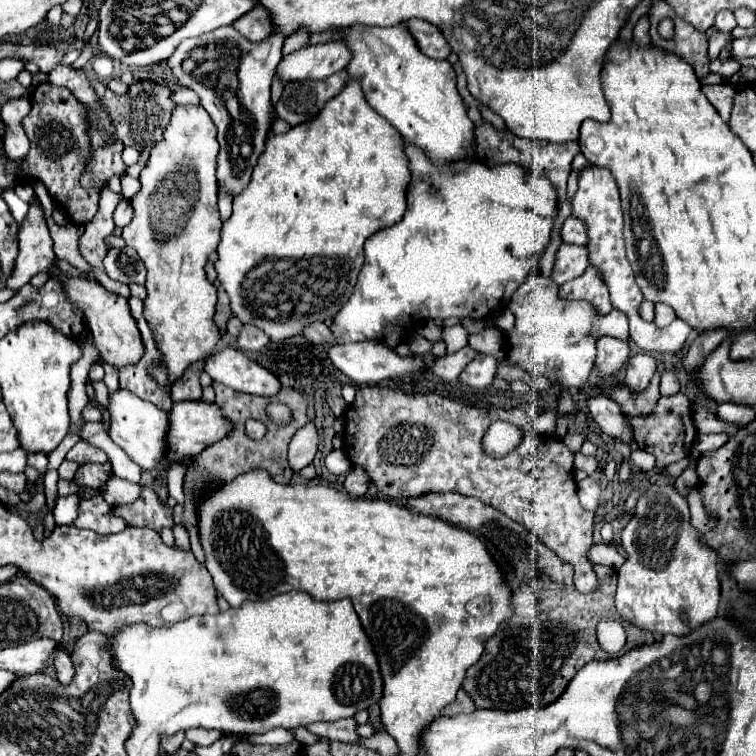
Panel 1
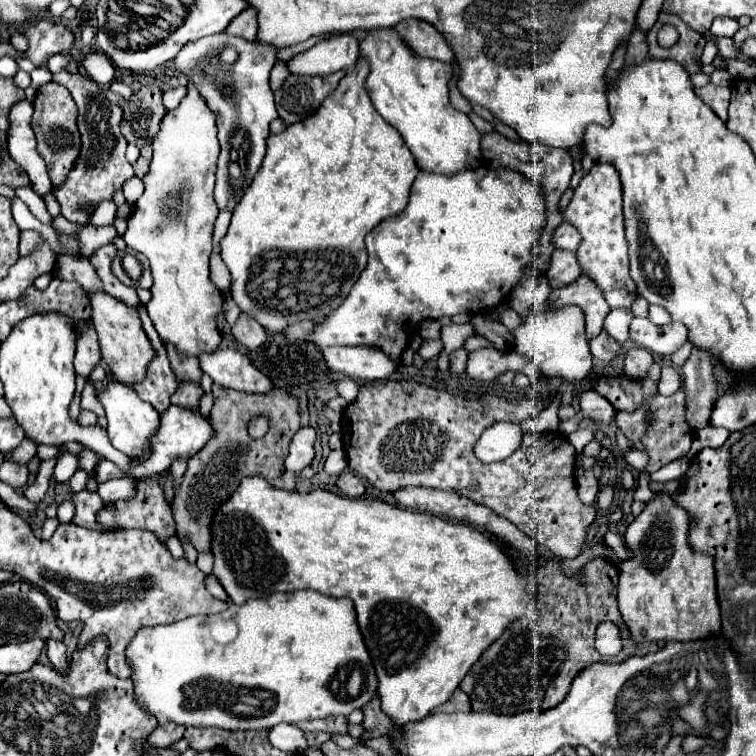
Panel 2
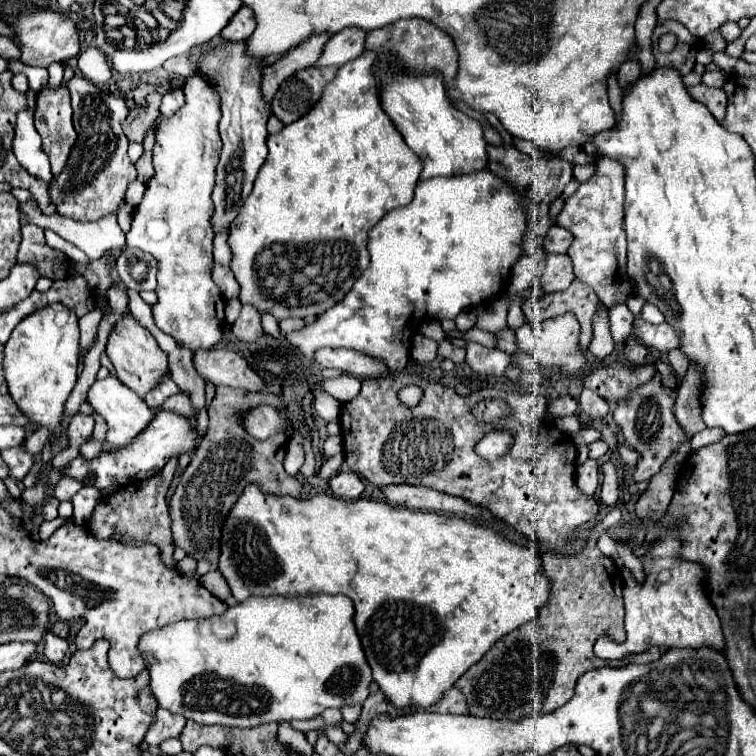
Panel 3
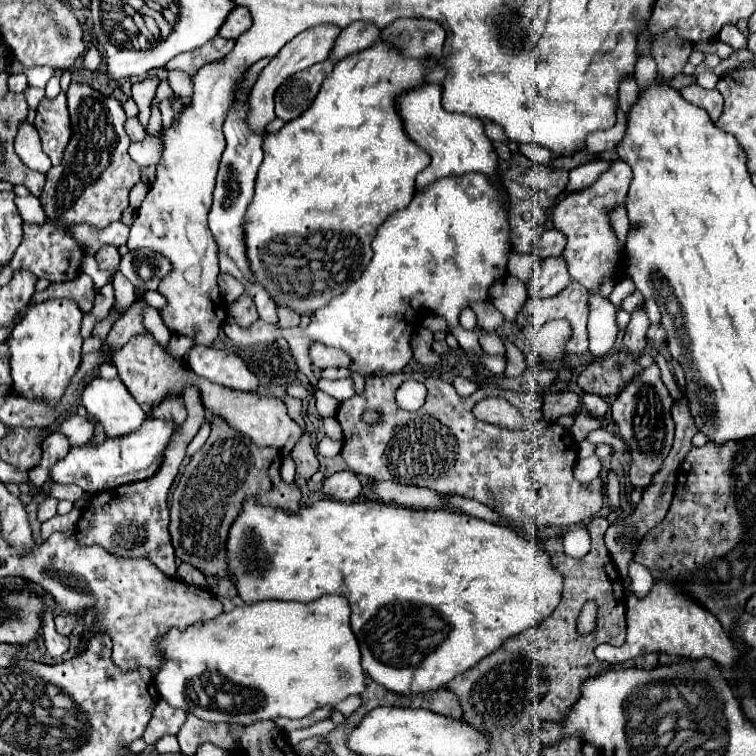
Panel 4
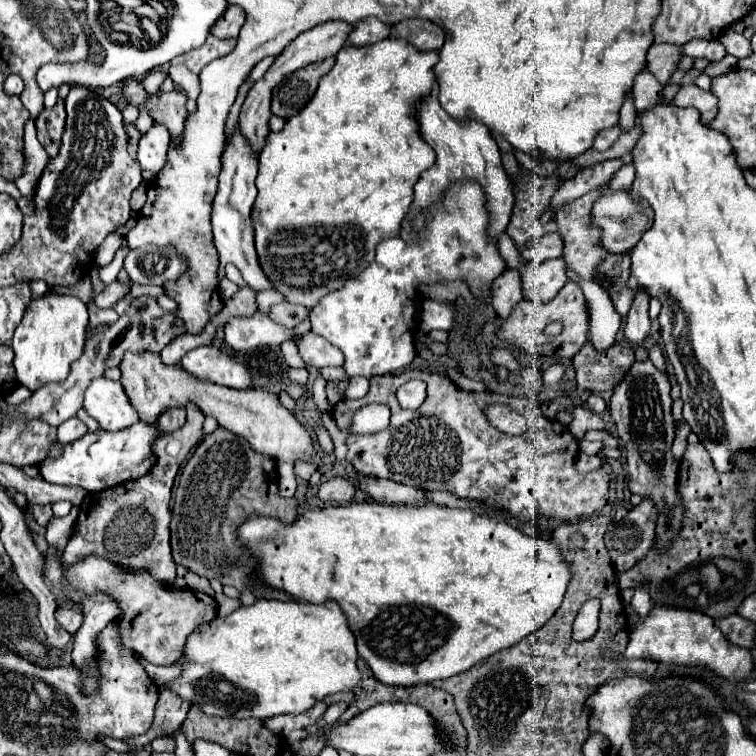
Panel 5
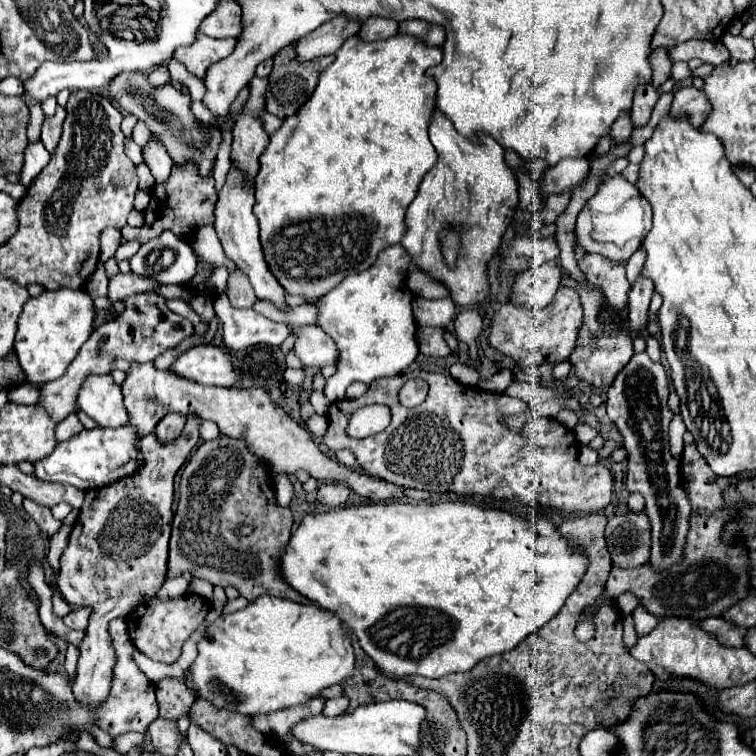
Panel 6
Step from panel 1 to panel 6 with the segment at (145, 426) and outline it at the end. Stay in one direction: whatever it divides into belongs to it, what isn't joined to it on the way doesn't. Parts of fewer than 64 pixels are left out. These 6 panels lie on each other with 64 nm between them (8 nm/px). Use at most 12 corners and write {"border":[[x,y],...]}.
{"border":[[110,374],[88,376],[78,408],[102,428],[128,422],[120,386]]}

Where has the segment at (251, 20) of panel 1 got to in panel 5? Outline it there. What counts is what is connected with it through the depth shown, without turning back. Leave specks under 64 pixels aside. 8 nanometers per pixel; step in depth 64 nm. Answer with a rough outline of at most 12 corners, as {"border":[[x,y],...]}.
{"border":[[230,4],[212,26],[216,38],[238,38],[246,20],[240,6]]}

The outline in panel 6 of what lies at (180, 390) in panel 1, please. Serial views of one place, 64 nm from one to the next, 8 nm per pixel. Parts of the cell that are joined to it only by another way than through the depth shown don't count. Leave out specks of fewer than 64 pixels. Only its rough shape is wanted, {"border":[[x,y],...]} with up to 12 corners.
{"border":[[168,414],[156,424],[160,442],[180,436],[186,418]]}

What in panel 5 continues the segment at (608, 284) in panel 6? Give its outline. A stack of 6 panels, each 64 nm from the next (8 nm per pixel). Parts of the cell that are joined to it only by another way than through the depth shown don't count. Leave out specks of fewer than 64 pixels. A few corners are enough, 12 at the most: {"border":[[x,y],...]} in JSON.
{"border":[[628,254],[600,262],[596,282],[626,316],[634,290],[628,288]]}

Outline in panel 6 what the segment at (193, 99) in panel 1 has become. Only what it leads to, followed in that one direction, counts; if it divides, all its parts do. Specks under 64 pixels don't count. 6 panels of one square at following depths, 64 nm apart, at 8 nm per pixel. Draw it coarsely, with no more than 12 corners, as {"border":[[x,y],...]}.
{"border":[[158,140],[144,148],[144,162],[156,184],[166,182],[174,166]]}

